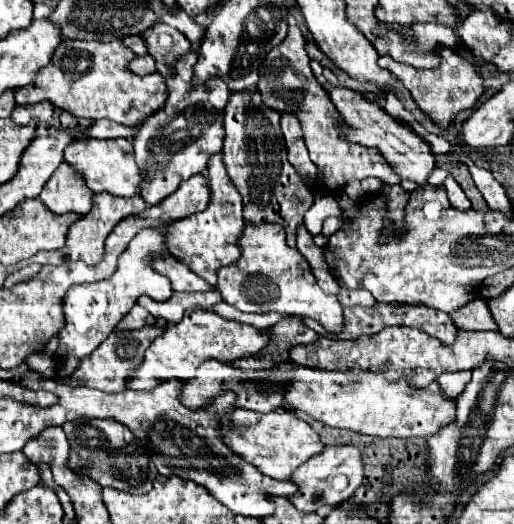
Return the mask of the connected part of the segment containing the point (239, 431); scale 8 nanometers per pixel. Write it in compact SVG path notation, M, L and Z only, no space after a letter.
M235 408L235 412L221 416L221 424L223 438L227 440L229 448L233 448L233 452L245 458L249 464L257 466L263 474L277 480L289 480L301 464L305 464L309 458L313 458L313 454L319 454L325 448L319 434L307 422L283 410L261 414Z

